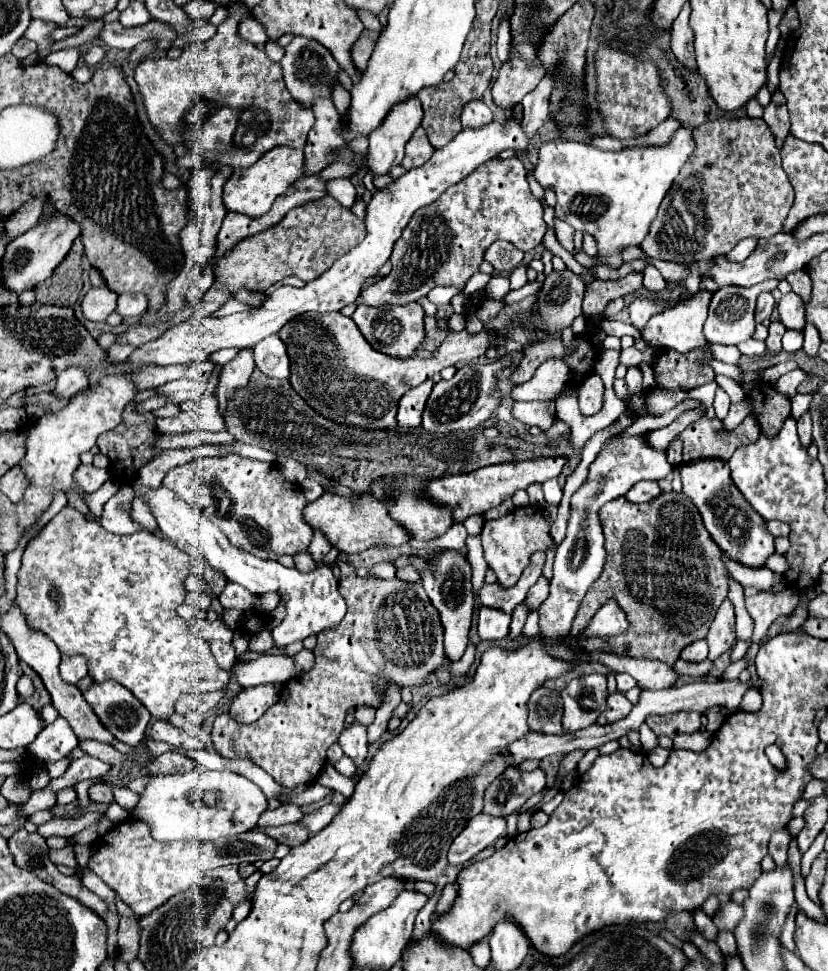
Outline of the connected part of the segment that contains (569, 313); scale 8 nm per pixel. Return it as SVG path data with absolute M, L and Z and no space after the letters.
M569 268L547 274L539 298L539 310L545 316L545 332L561 332L581 314L585 282Z

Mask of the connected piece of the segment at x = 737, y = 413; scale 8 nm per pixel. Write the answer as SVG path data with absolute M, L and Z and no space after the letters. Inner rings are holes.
M743 400L743 402L739 402L739 404L731 404L729 414L727 414L725 420L723 420L725 430L737 428L737 426L739 426L747 416L751 416L751 414L753 414L753 410L751 410L751 404L749 404L747 400Z

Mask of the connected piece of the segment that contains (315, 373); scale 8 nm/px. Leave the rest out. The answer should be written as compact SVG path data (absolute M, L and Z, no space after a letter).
M305 312L279 332L291 360L291 386L311 408L335 422L361 428L395 428L397 400L417 384L439 374L443 368L483 356L489 346L487 330L471 336L465 330L449 334L429 358L393 358L377 352L359 332L357 324L341 312Z

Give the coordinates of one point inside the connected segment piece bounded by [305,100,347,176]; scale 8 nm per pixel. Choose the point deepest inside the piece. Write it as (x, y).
(324, 136)

